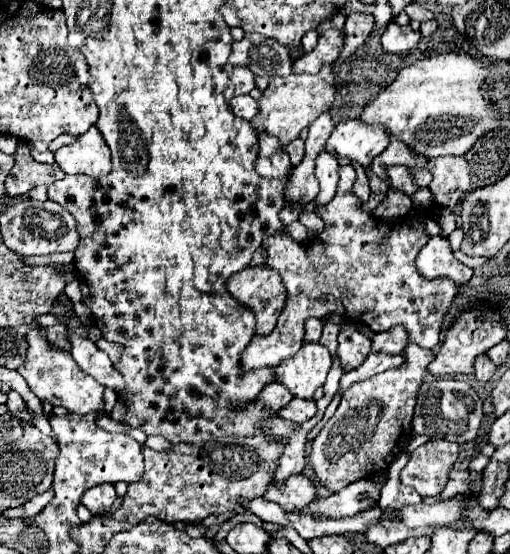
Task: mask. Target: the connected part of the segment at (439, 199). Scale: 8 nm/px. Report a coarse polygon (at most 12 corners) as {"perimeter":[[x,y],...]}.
{"perimeter":[[462,156],[430,158],[434,208],[454,212],[470,190]]}

